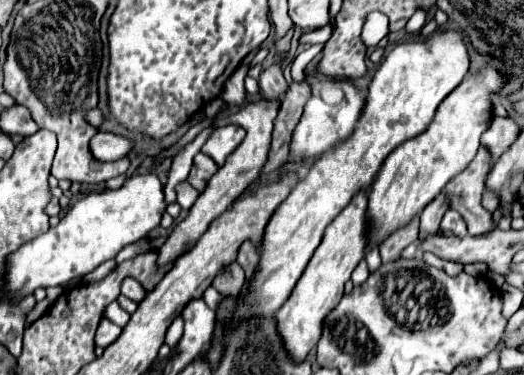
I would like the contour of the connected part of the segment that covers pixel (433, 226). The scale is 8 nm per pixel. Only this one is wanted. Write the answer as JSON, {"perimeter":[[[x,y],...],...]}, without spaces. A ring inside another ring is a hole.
{"perimeter":[[[445,193],[437,195],[421,213],[421,231],[419,231],[419,239],[425,239],[427,235],[431,233],[437,233],[439,231],[439,223],[445,215],[445,211],[451,209],[449,205],[449,199],[445,197]]]}

